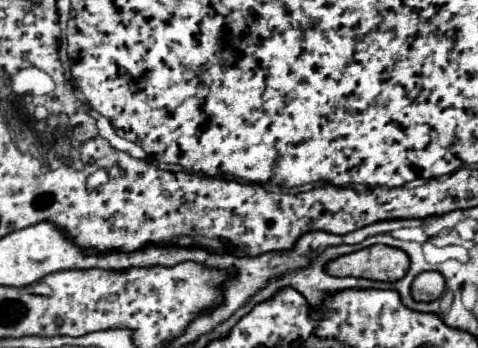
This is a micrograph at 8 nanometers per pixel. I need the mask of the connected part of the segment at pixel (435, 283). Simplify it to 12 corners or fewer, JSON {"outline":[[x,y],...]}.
{"outline":[[436,271],[420,273],[410,287],[414,301],[436,301],[444,277]]}

